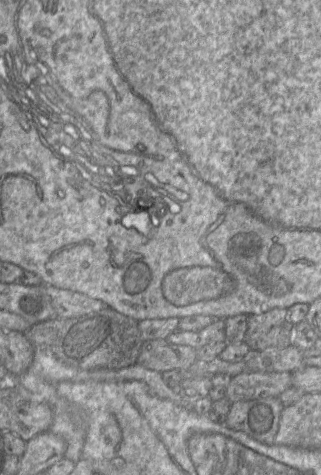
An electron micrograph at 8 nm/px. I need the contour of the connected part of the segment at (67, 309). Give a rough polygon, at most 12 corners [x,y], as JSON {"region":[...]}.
{"region":[[40,284],[55,318],[79,317],[108,307],[76,291]]}

